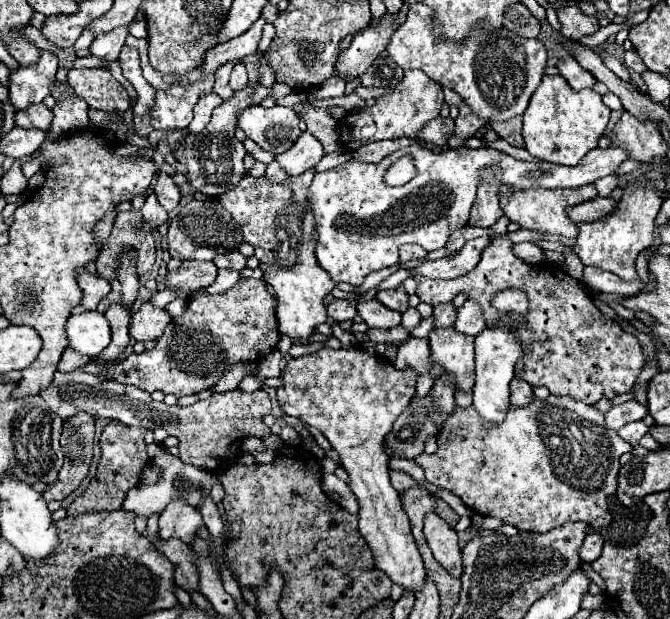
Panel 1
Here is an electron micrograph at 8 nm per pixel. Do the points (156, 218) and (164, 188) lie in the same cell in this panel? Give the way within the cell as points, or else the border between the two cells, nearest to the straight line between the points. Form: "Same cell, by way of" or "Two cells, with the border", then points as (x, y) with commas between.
Two cells, with the border (153, 193), (156, 195), (159, 205), (162, 205), (163, 209), (168, 213)

